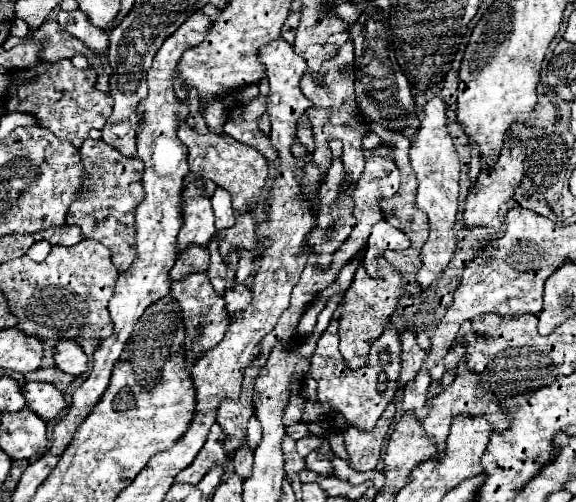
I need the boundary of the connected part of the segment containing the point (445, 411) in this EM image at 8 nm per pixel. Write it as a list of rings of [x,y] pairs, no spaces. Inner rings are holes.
[[[462,359],[462,363],[458,363],[454,383],[452,383],[448,389],[444,389],[440,395],[436,395],[436,397],[430,399],[430,413],[428,413],[428,417],[422,421],[426,433],[436,441],[438,453],[444,451],[444,441],[446,441],[446,435],[448,435],[448,429],[450,429],[450,423],[452,423],[454,413],[486,415],[486,419],[494,423],[494,425],[492,425],[494,431],[506,431],[506,427],[510,427],[508,415],[504,415],[504,411],[502,411],[502,401],[498,401],[498,397],[494,395],[494,391],[486,393],[486,391],[480,387],[480,373],[470,371],[470,367],[466,367],[466,359]]]

